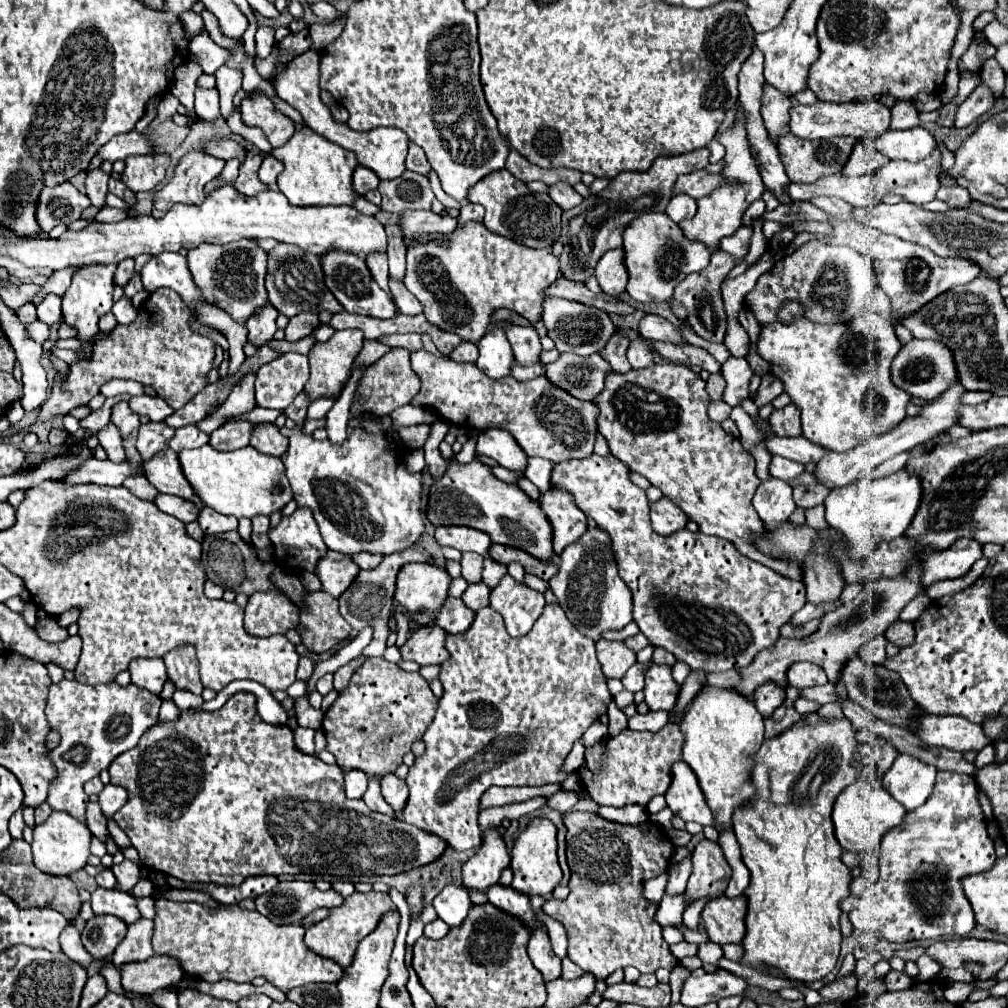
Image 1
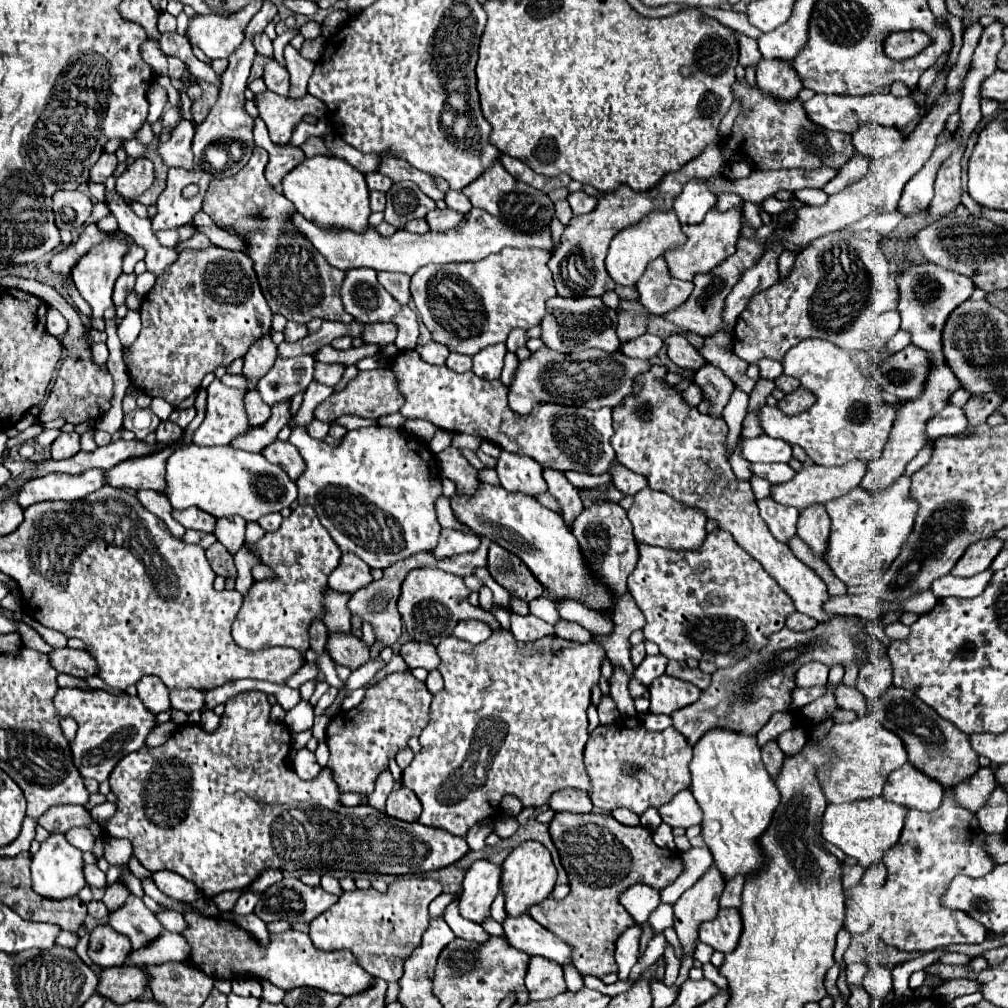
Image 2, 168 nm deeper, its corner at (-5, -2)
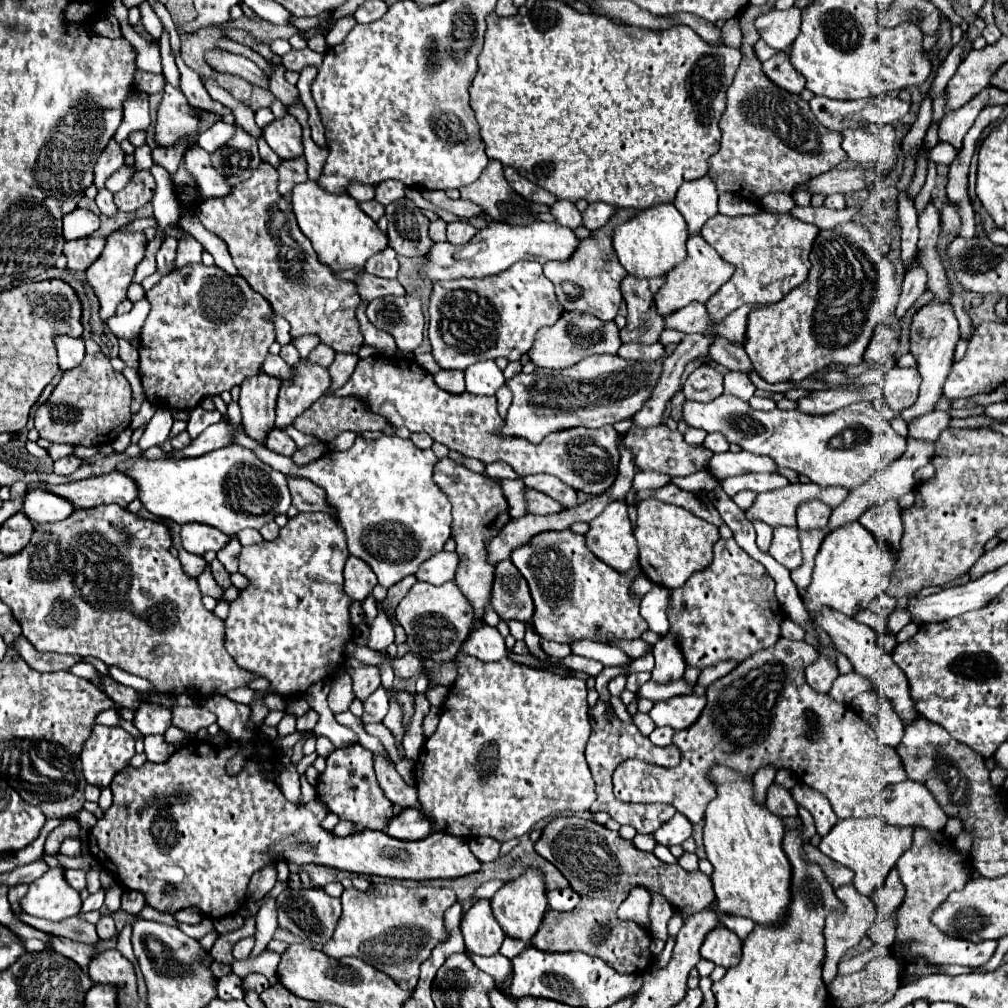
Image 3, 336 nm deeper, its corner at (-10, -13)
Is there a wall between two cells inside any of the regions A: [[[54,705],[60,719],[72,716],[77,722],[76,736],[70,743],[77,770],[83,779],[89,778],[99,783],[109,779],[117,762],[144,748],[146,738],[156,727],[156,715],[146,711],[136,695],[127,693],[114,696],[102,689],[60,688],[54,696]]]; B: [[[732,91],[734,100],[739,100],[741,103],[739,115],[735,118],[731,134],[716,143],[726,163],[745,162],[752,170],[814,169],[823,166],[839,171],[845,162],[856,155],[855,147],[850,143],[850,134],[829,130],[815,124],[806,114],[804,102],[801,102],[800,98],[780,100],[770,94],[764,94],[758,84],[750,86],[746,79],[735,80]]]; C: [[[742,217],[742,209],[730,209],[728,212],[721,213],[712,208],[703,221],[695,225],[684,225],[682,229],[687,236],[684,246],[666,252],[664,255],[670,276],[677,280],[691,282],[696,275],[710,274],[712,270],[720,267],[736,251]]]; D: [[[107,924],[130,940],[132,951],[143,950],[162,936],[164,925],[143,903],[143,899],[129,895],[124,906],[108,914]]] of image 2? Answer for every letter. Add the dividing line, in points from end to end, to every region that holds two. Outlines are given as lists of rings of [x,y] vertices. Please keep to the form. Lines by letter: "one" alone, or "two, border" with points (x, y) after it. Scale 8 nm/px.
A: one
B: one
C: one
D: one

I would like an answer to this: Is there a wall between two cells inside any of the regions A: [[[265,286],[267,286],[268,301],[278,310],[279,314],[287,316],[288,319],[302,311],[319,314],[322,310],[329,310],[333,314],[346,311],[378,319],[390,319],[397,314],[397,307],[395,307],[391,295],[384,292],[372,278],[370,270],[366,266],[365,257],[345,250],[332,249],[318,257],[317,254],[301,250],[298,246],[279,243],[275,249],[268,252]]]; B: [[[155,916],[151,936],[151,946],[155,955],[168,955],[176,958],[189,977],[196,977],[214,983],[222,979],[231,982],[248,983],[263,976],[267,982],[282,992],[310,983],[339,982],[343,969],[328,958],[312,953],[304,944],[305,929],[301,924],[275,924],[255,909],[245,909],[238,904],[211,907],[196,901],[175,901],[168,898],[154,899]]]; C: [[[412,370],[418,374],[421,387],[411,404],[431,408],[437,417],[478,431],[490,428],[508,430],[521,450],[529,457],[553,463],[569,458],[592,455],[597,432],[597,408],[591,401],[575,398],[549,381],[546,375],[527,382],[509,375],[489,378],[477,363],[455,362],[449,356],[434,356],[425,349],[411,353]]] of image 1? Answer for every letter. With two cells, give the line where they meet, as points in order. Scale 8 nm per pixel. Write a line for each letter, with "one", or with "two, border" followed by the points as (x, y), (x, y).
A: two, border (319, 257), (325, 286), (343, 310)
B: one
C: one

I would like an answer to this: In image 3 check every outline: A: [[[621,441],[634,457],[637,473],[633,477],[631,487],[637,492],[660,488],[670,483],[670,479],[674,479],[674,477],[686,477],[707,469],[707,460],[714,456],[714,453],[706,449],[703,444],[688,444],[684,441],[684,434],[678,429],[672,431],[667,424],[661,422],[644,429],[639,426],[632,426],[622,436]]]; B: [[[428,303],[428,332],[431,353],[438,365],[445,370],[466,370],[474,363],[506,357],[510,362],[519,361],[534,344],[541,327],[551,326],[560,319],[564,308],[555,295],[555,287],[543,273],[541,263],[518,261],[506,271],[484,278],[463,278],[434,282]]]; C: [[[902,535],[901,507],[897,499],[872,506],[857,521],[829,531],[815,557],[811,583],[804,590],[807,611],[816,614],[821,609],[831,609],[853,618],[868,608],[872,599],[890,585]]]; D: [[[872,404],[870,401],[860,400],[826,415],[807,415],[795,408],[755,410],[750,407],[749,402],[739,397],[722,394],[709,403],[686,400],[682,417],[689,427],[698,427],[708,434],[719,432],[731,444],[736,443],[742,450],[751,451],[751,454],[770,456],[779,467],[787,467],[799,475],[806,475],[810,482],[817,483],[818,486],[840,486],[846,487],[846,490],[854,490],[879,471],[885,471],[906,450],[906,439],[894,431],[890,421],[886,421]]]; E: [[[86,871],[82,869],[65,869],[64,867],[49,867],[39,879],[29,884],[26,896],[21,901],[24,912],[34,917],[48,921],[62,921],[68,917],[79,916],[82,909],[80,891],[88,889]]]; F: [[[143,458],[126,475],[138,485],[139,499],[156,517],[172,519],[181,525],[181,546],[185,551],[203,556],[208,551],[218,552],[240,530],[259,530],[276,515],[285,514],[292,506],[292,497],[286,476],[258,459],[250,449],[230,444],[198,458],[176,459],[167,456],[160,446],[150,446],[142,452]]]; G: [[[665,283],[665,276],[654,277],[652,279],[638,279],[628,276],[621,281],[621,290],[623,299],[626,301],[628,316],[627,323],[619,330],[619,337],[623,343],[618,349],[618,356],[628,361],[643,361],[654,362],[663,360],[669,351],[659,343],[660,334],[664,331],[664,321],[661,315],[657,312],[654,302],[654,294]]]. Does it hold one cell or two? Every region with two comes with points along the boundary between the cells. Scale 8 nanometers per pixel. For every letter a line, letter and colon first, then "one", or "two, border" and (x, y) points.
A: two, border (637, 471), (644, 469), (655, 470), (657, 472), (664, 472), (670, 478)
B: one
C: two, border (857, 521), (877, 539), (895, 555)
D: one
E: two, border (66, 869), (64, 872), (65, 880), (78, 892)
F: two, border (181, 525), (184, 522), (194, 521), (210, 524), (231, 537)
G: two, border (657, 342), (643, 343), (633, 341), (623, 344)

